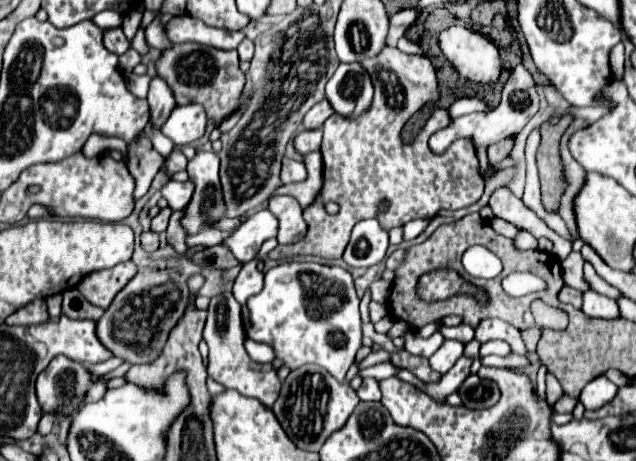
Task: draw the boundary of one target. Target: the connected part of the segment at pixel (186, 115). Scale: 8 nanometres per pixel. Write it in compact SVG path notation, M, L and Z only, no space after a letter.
M200 105L174 107L172 115L162 127L162 133L174 141L174 145L188 145L200 139L206 131L206 113Z

